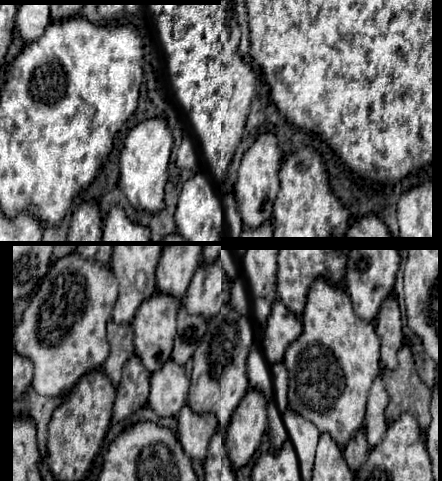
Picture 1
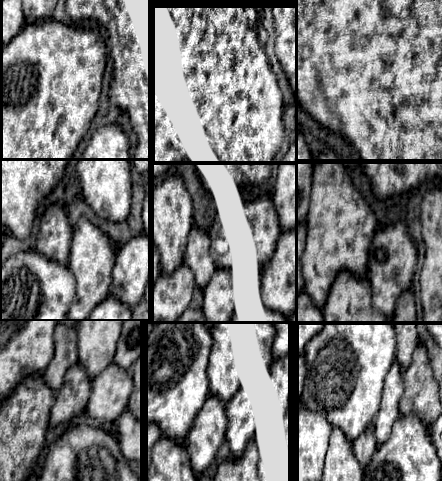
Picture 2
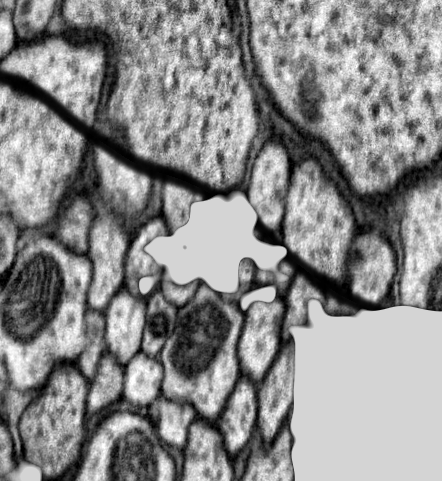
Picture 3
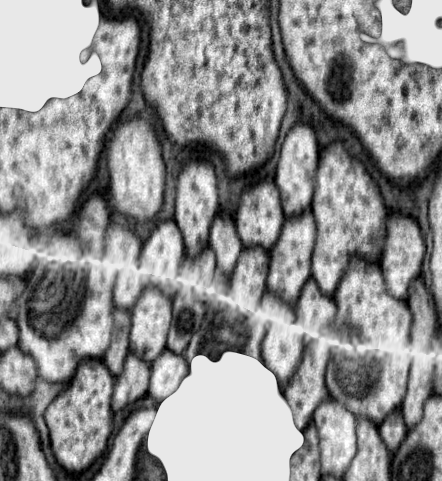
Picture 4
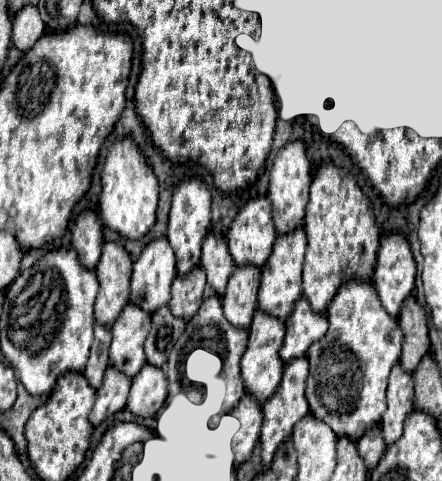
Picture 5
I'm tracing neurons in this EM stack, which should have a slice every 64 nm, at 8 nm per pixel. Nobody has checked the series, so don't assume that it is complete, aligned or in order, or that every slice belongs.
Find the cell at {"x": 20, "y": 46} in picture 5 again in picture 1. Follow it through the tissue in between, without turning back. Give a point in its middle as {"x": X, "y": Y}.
{"x": 33, "y": 18}

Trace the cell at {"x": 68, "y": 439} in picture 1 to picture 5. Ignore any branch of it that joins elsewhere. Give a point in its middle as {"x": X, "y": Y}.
{"x": 58, "y": 435}

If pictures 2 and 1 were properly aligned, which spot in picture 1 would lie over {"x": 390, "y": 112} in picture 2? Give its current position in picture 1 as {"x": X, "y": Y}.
{"x": 369, "y": 111}

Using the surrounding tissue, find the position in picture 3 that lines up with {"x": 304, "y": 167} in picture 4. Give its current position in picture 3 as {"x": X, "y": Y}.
{"x": 276, "y": 188}

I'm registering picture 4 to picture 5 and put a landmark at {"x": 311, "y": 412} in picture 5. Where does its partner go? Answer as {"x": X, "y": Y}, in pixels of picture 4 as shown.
{"x": 332, "y": 398}

